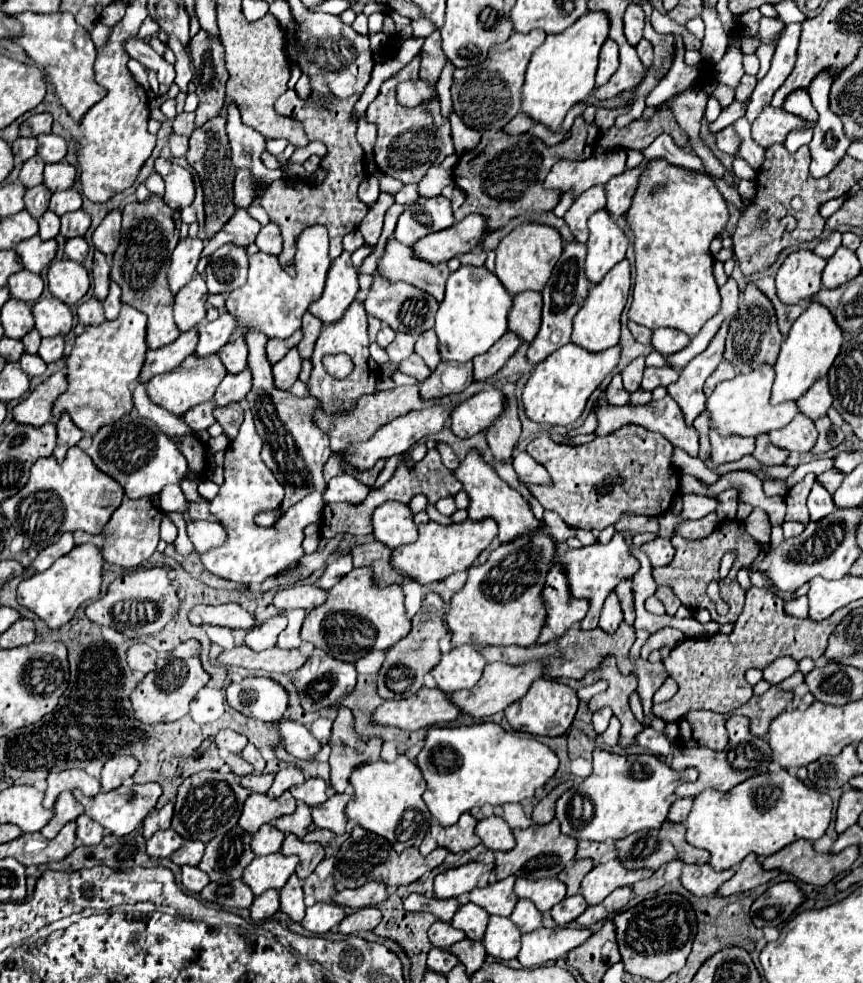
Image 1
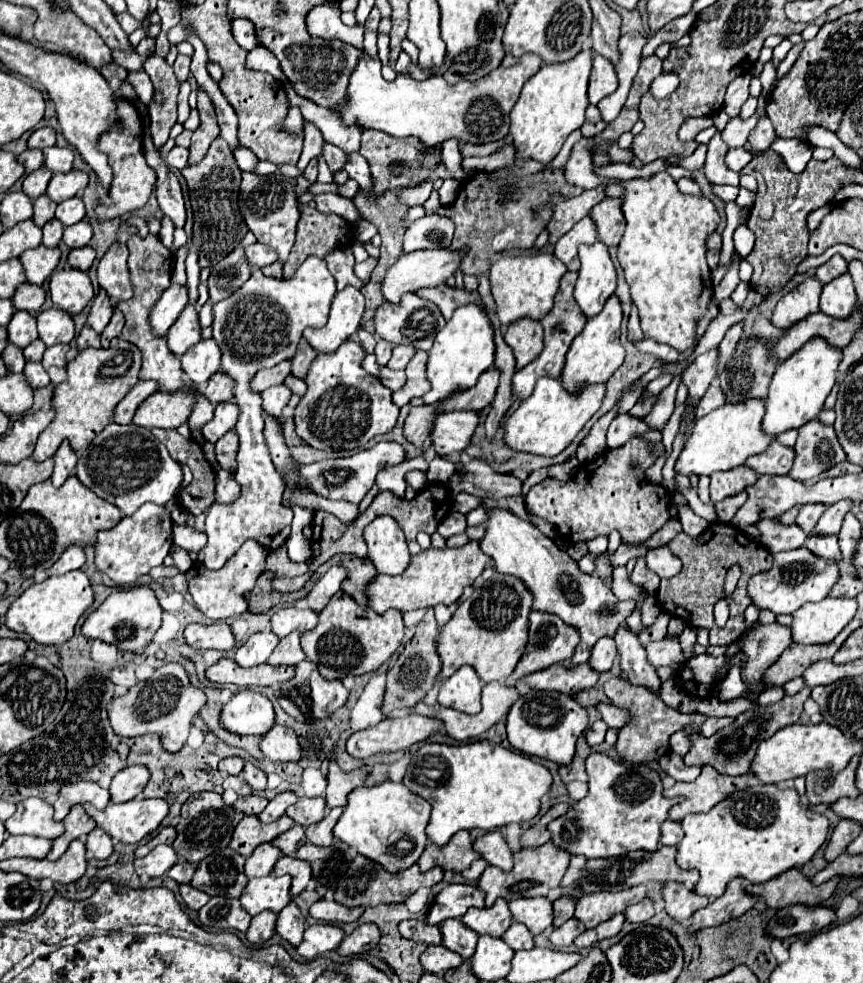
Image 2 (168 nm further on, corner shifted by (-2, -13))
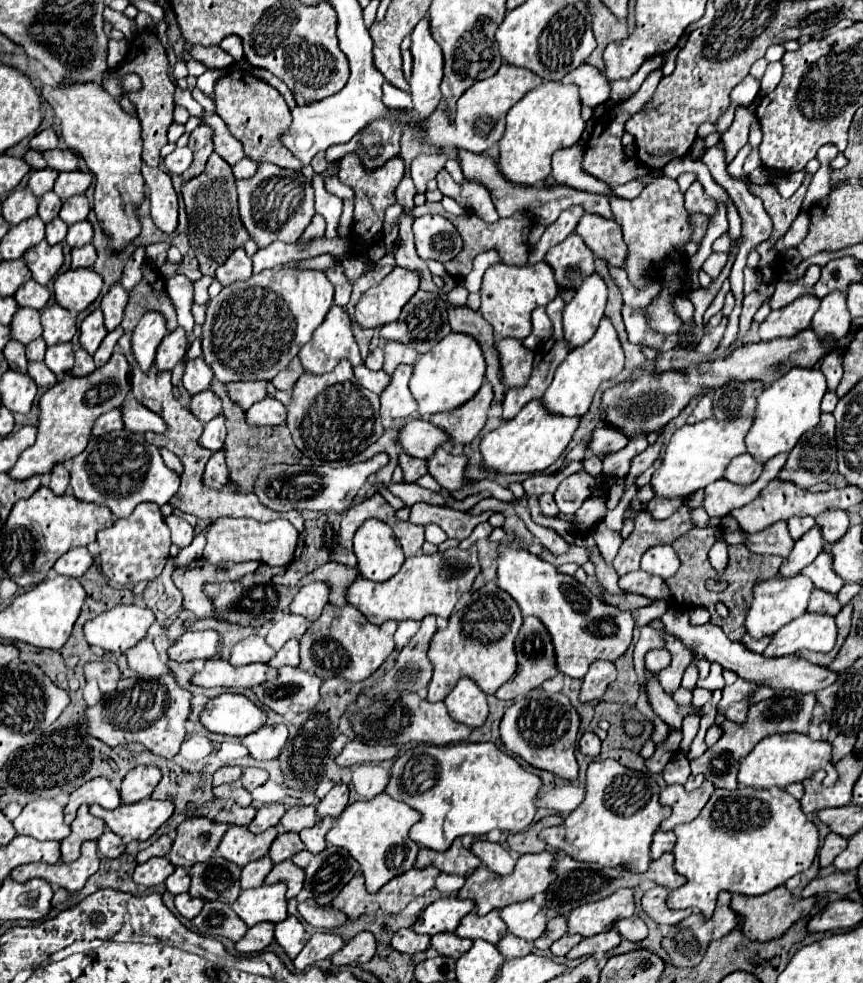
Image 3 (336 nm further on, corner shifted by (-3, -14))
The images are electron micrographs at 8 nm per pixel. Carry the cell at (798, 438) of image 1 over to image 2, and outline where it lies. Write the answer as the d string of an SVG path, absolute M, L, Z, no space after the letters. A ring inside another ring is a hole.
M775 440L771 448L747 458L745 464L757 470L759 474L789 474L793 460L795 460L795 450Z

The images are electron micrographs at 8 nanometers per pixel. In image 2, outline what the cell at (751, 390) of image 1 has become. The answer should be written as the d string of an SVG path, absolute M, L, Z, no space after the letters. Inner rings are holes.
M749 398L747 402L737 404L723 404L711 410L707 416L699 418L695 424L695 432L681 450L675 470L689 476L689 474L711 474L717 470L731 470L743 464L751 454L759 454L771 446L775 436L765 434L761 428L761 420L765 414L765 400Z

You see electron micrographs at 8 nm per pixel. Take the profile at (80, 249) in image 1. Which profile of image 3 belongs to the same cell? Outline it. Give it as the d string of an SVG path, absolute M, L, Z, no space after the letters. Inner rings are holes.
M92 243L84 245L84 247L76 247L72 249L72 267L92 267L96 261L96 249Z

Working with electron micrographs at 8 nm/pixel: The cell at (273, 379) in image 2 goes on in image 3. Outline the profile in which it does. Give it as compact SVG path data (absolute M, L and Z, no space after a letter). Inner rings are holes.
M238 381L226 383L226 391L232 403L236 403L242 411L248 411L254 403L266 397L268 381Z

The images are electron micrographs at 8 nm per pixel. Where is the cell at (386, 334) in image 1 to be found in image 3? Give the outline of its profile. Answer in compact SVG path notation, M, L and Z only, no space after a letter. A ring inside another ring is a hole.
M378 347L378 349L374 349L374 351L368 355L368 359L364 361L364 365L366 365L368 369L372 369L372 371L380 371L380 369L382 369L382 359L384 359L384 353L382 353L382 349Z

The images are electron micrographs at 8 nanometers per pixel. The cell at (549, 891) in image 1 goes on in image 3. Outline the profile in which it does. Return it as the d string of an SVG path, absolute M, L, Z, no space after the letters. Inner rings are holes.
M534 901L508 905L500 911L500 917L506 923L508 933L526 941L538 939L546 929L544 911Z

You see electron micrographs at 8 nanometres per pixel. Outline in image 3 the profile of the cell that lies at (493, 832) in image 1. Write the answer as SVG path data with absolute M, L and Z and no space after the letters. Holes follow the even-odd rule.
M476 841L472 845L472 853L494 873L498 875L510 875L514 869L514 859L510 853L500 845L500 843L490 843L490 841Z

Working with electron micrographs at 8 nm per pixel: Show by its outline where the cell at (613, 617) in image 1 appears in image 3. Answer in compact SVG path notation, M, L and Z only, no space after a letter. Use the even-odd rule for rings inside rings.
M592 663L582 681L580 703L590 703L590 705L600 703L604 691L610 687L610 683L614 683L614 679L616 679L614 663Z

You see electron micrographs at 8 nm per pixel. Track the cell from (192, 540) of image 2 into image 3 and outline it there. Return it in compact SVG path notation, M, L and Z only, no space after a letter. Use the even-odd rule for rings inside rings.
M170 515L170 517L164 517L164 523L170 527L172 531L172 543L176 547L188 547L194 539L194 527L188 525L184 519L176 517L176 515Z

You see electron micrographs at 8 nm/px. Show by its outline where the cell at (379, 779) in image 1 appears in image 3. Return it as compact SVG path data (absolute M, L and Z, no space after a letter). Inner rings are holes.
M380 793L370 801L356 801L348 805L336 819L334 827L328 831L326 841L346 849L358 861L360 871L366 879L366 889L370 893L378 893L380 887L384 887L390 879L414 867L418 847L416 843L412 843L412 839L408 839L408 831L418 819L418 811L412 811L410 807L406 807L406 803Z

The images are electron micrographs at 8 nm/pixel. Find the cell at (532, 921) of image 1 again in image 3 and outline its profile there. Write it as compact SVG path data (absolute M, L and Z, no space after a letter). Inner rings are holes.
M506 935L500 939L500 943L496 945L496 949L500 951L500 955L504 955L504 959L514 959L514 957L524 957L528 953L532 953L532 943L524 941L524 939L516 939L514 935Z

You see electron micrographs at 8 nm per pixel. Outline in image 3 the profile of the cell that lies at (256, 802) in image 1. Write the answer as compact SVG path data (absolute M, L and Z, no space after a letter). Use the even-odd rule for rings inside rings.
M228 827L218 845L218 853L238 867L244 867L250 861L266 857L276 835L276 827L270 827L260 835L250 833L246 827Z

